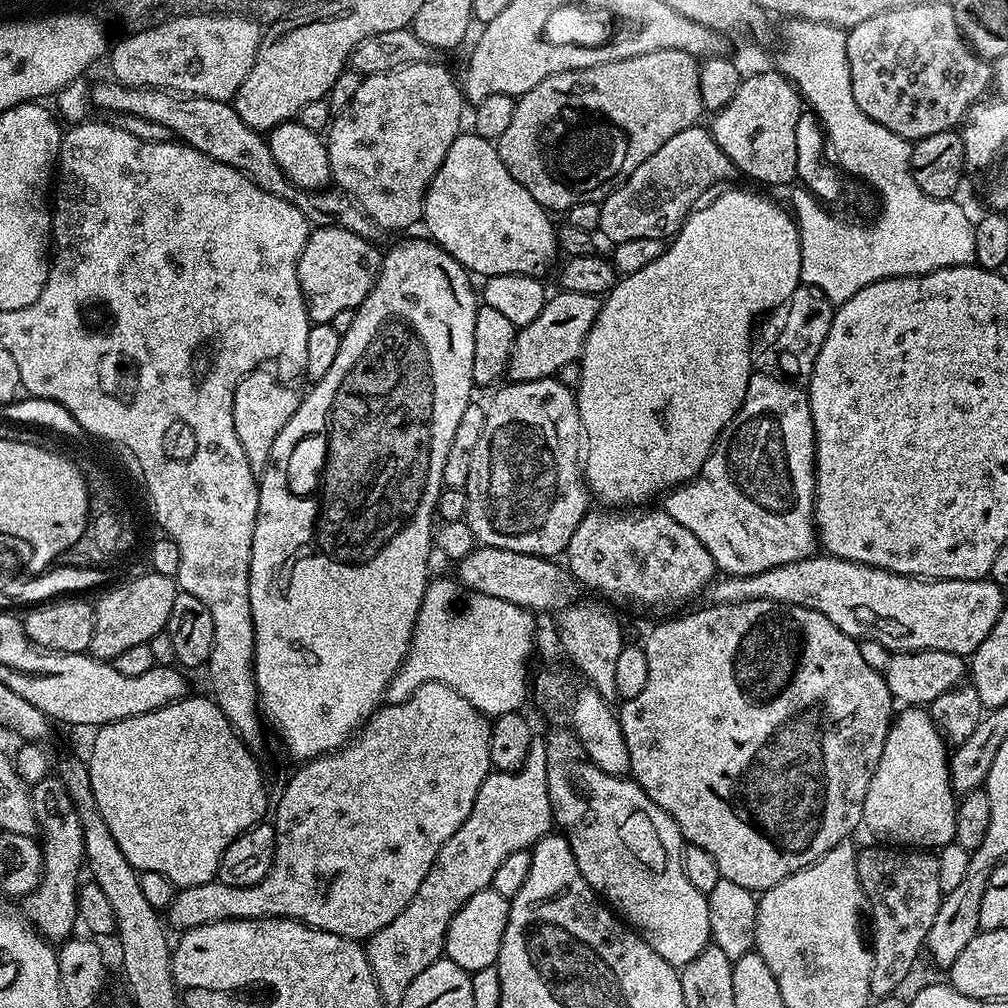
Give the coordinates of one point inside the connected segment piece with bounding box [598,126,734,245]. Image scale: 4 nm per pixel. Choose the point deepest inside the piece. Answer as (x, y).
(654, 202)

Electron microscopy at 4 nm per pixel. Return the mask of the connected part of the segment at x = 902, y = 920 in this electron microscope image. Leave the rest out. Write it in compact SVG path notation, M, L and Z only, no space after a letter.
M880 846L884 848L863 848L859 849L856 857L856 869L858 870L858 878L860 879L860 885L864 891L864 899L866 901L867 911L872 911L872 932L876 937L871 937L870 948L874 953L872 958L872 977L870 978L870 986L872 987L871 995L876 998L891 997L896 987L907 978L912 972L912 967L916 964L916 959L922 956L922 949L925 947L928 935L930 934L930 926L934 926L934 917L938 914L938 906L942 899L942 893L939 888L938 880L938 866L939 862L937 857L928 850L905 850L900 846Z

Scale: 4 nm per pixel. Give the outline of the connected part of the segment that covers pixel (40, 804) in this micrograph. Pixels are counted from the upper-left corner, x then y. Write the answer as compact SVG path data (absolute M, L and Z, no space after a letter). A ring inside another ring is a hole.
M49 774L45 780L31 785L32 805L36 811L39 831L44 832L42 849L44 852L44 876L40 885L23 897L22 912L33 928L49 942L63 942L73 935L72 927L77 927L76 893L81 883L80 868L85 867L82 822L78 810L68 796L66 786L55 775Z

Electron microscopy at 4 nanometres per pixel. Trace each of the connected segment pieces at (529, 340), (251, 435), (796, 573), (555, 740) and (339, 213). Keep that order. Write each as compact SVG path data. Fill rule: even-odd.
M563 290L557 293L557 296L549 295L542 306L542 314L538 314L534 322L517 331L508 359L506 376L509 381L546 380L560 374L567 364L575 365L579 361L580 351L600 312L602 300L590 294L574 294Z
M257 370L246 374L242 382L234 390L234 432L238 434L238 442L242 442L242 454L246 454L246 462L250 462L250 470L257 478L264 475L270 462L270 454L274 450L274 438L282 434L282 426L294 418L294 410L298 410L302 396L288 384L283 384L278 377L268 370Z
M817 554L790 562L786 566L778 566L774 570L766 570L753 576L724 576L711 585L712 600L718 604L733 604L747 600L773 600L794 606L806 606L810 610L818 610L818 614L826 614L838 630L857 641L877 640L882 646L893 652L933 652L942 650L955 656L971 657L973 652L986 642L986 634L994 630L1002 610L1006 606L1005 589L995 580L925 580L918 576L903 576L890 570L882 570L874 566L866 566L858 562L843 560L837 556Z
M571 727L556 728L546 736L546 786L550 790L550 806L555 827L570 842L582 878L607 902L640 937L673 968L684 968L698 956L711 939L708 898L686 878L682 858L684 836L680 827L631 778L606 774L586 754L582 742Z
M107 78L101 84L91 85L91 107L104 112L114 112L117 117L137 115L138 118L149 119L172 131L177 141L197 148L202 154L222 162L226 166L236 168L258 185L262 190L298 206L302 214L312 226L331 226L345 228L362 238L375 241L378 235L376 223L357 206L351 196L339 190L309 190L296 188L282 174L278 162L274 162L274 154L270 154L267 139L256 132L242 118L238 118L235 107L227 100L215 100L205 96L189 96L182 92L173 92L163 88L131 88L115 79Z

